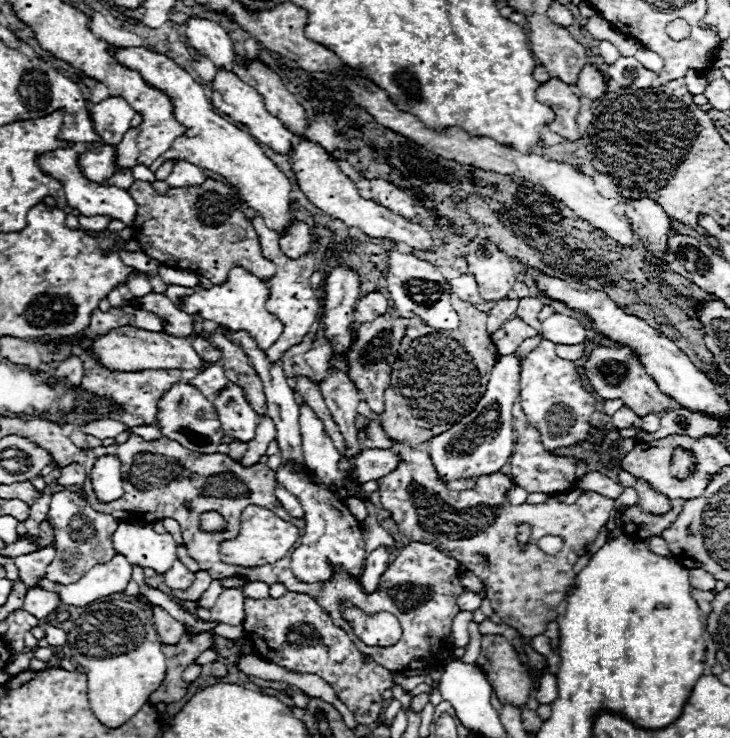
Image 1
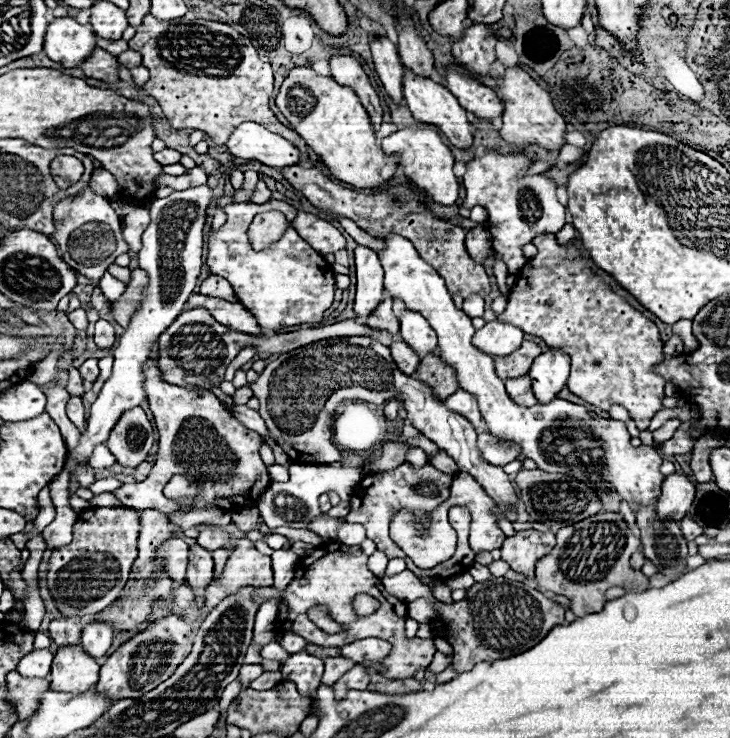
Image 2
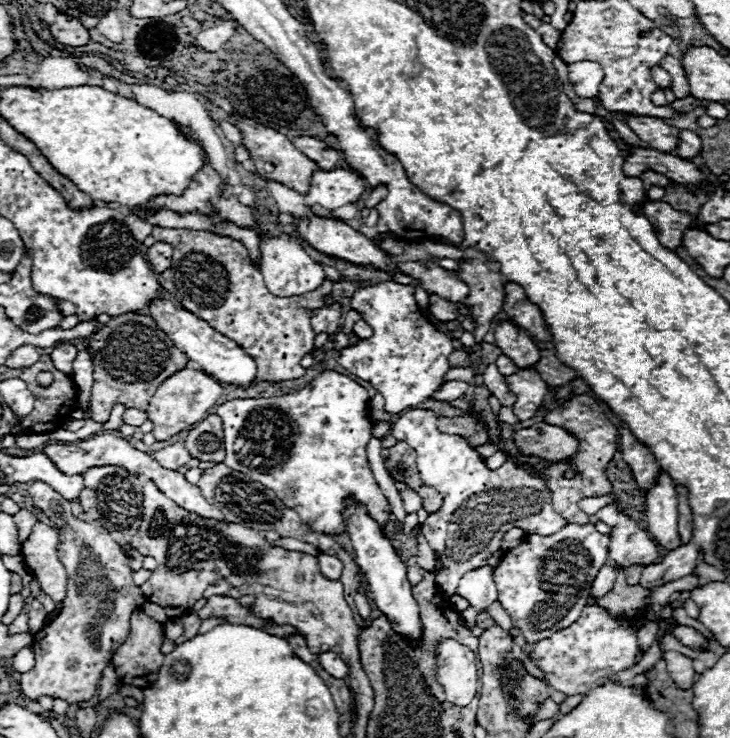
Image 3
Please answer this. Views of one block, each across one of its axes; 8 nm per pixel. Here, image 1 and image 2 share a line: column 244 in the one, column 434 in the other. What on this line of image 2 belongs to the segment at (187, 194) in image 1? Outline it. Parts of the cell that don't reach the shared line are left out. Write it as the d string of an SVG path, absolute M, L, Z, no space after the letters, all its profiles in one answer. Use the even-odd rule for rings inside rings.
M286 166L280 170L280 174L296 188L300 190L314 206L326 208L334 214L340 214L344 218L354 220L362 230L374 234L374 236L384 236L388 232L400 234L414 242L416 250L428 262L444 280L448 286L448 292L460 294L462 298L468 298L470 294L478 294L486 298L490 294L490 278L484 270L482 264L476 264L470 260L464 248L464 236L466 230L460 226L452 226L450 222L444 222L436 216L432 216L426 210L426 196L412 190L410 184L400 184L400 186L386 186L374 194L358 194L354 190L342 188L340 184L334 184L330 178L326 178L320 170L316 168L302 168L302 166Z

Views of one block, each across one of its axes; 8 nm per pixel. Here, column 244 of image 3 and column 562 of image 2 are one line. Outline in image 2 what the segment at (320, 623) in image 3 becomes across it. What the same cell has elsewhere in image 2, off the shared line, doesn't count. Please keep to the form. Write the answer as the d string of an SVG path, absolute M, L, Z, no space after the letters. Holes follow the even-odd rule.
M602 512L572 526L564 526L556 534L554 550L536 564L536 582L540 592L562 594L570 600L570 610L576 616L600 612L604 592L612 586L644 592L648 578L640 570L632 570L628 560L640 548L640 540L632 534L620 514Z

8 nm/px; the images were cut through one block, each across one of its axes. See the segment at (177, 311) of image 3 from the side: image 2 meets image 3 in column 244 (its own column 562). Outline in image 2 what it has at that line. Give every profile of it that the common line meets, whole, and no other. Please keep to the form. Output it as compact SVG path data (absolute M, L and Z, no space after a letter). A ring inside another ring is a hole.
M554 350L540 354L528 372L536 400L540 404L548 404L564 388L568 372L570 372L568 354Z

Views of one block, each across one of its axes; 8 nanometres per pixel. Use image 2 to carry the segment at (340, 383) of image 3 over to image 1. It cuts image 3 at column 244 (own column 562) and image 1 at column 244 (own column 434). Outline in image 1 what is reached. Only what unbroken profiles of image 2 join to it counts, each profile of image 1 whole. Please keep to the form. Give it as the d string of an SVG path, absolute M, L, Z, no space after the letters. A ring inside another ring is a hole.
M234 268L228 276L228 282L216 284L210 290L200 290L192 296L184 296L180 310L184 310L186 314L198 314L206 320L214 320L214 322L218 322L218 324L222 324L230 330L246 330L254 338L258 348L266 352L282 334L280 320L274 318L264 308L266 306L266 296L268 296L268 288L266 288L264 280L254 278L244 268Z

